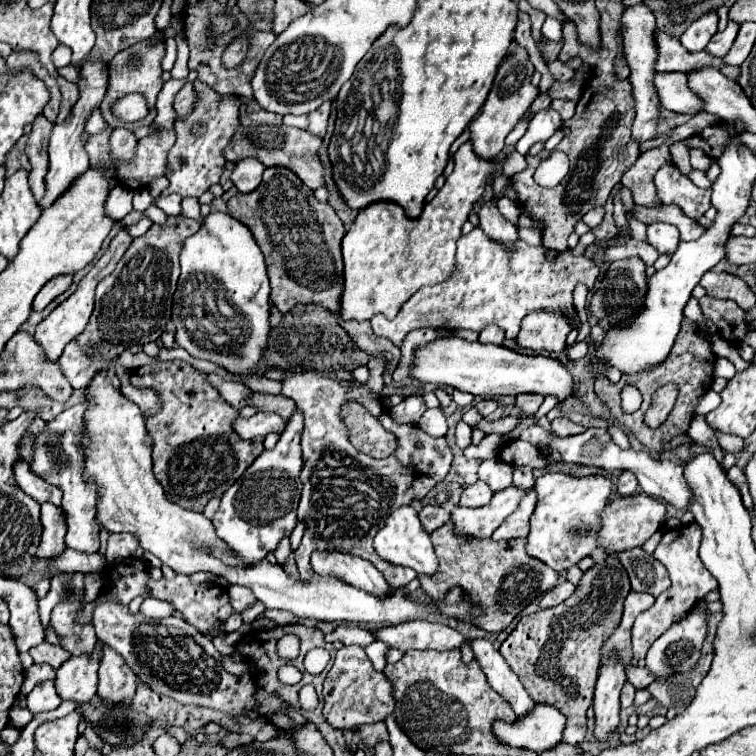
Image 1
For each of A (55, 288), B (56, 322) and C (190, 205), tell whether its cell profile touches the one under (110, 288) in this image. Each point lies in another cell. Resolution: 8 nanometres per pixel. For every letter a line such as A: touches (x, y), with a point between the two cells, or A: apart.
A: apart
B: touches (94, 299)
C: touches (192, 218)

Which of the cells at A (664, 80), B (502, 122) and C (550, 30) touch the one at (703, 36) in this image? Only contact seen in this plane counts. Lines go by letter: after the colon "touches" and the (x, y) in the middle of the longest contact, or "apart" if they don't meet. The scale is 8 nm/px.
A: apart
B: apart
C: apart

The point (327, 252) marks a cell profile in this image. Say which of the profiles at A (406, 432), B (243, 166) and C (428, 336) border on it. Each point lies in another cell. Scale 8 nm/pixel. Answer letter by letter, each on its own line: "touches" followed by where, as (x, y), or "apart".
A: touches (385, 357)
B: touches (250, 191)
C: touches (398, 361)

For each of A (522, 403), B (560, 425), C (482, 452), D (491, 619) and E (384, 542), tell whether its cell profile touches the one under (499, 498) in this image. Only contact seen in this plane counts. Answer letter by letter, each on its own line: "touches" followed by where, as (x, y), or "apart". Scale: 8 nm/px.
A: apart
B: apart
C: apart
D: touches (467, 535)
E: apart

